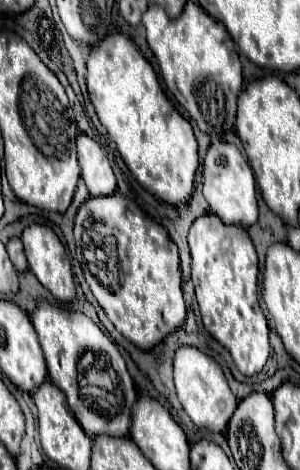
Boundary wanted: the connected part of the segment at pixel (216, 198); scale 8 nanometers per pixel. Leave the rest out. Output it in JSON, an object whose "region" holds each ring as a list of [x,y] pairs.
{"region":[[[224,141],[210,145],[202,167],[202,187],[204,187],[204,197],[210,203],[210,211],[216,213],[224,223],[234,223],[242,227],[250,227],[256,223],[258,219],[256,179],[250,165],[238,151],[238,147]]]}

